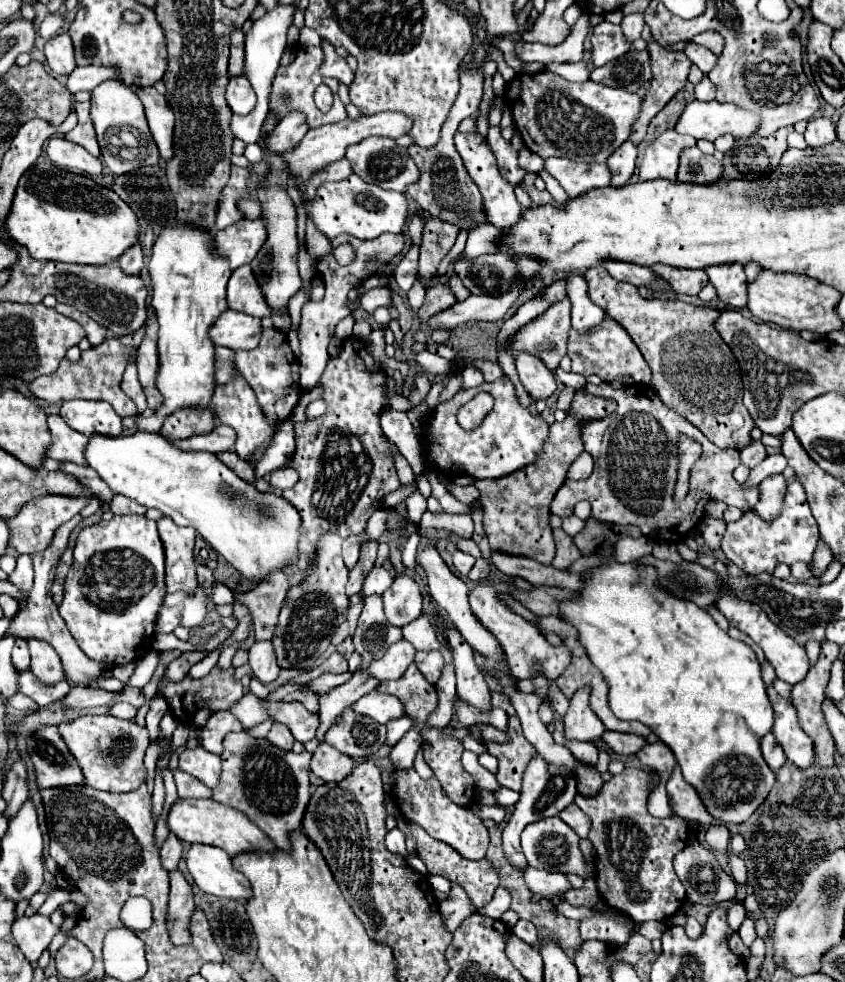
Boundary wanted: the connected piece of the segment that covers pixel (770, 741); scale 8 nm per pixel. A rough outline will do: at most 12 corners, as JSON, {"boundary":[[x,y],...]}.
{"boundary":[[768,733],[762,739],[762,755],[772,771],[786,763],[784,749]]}

